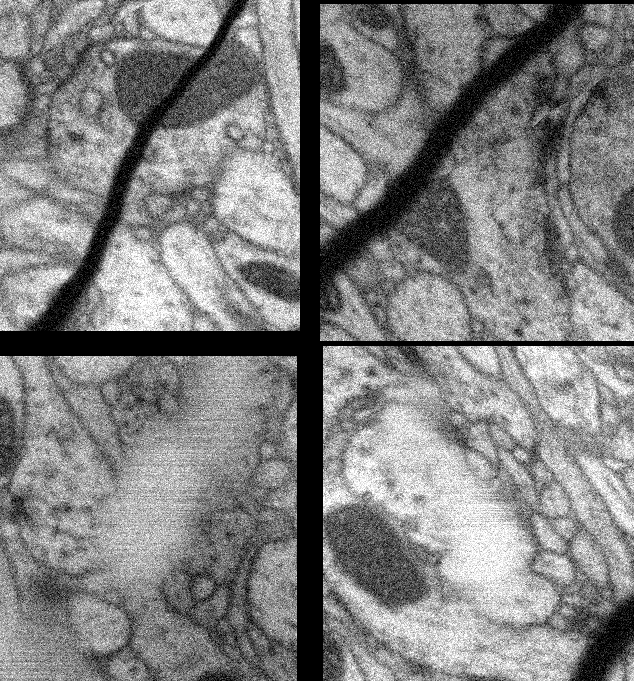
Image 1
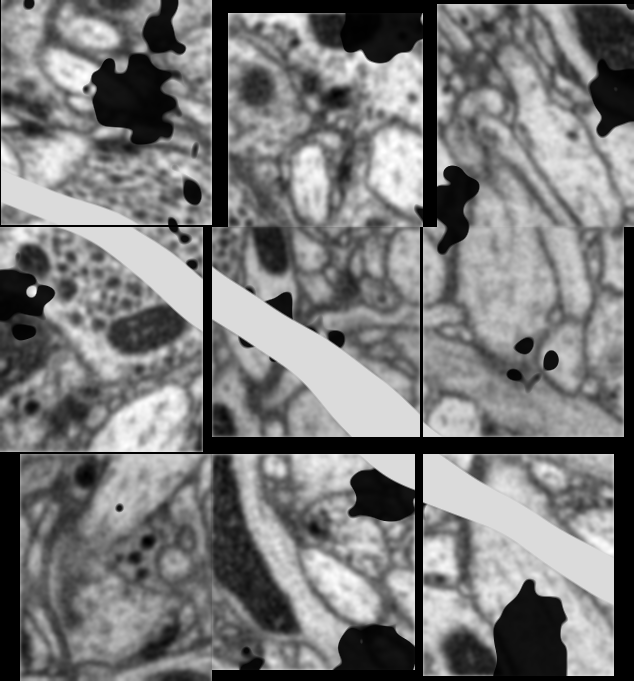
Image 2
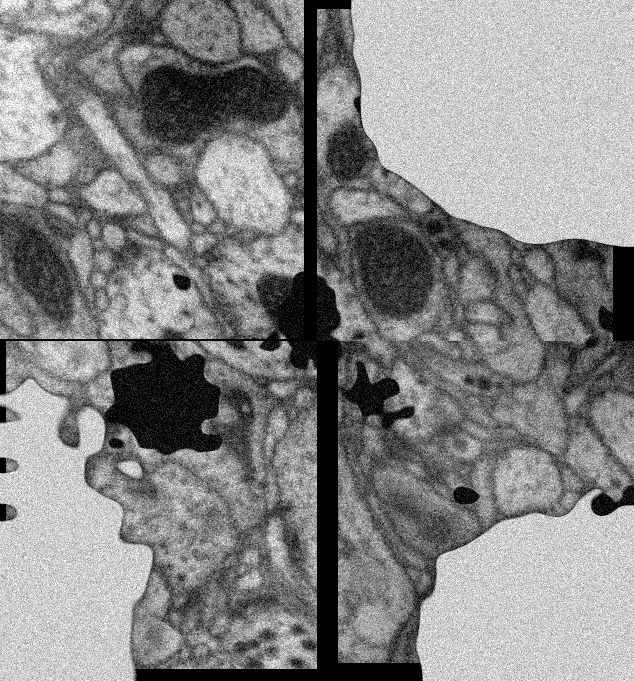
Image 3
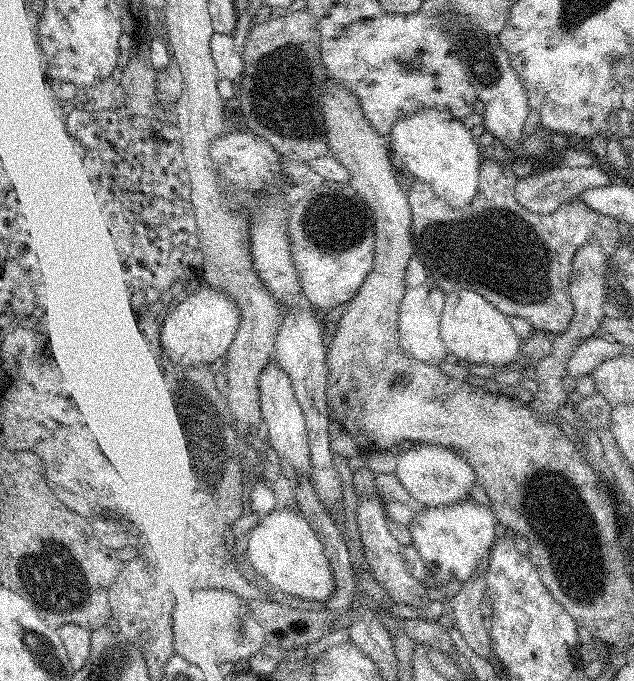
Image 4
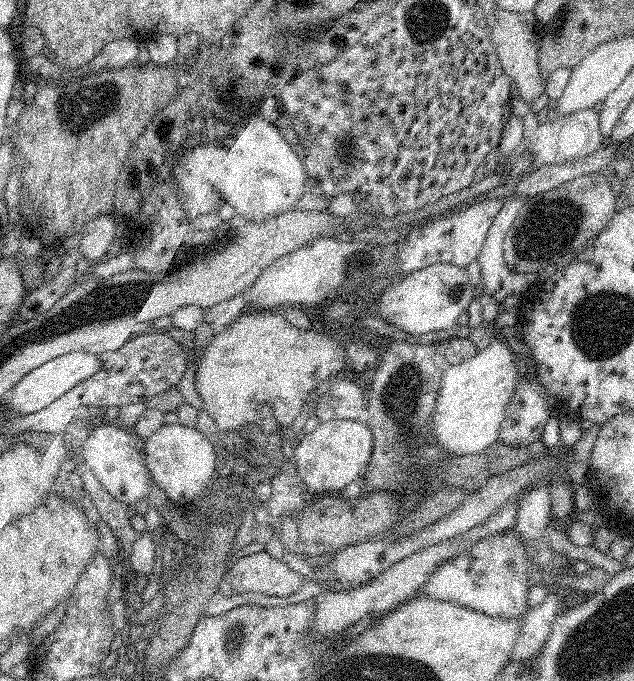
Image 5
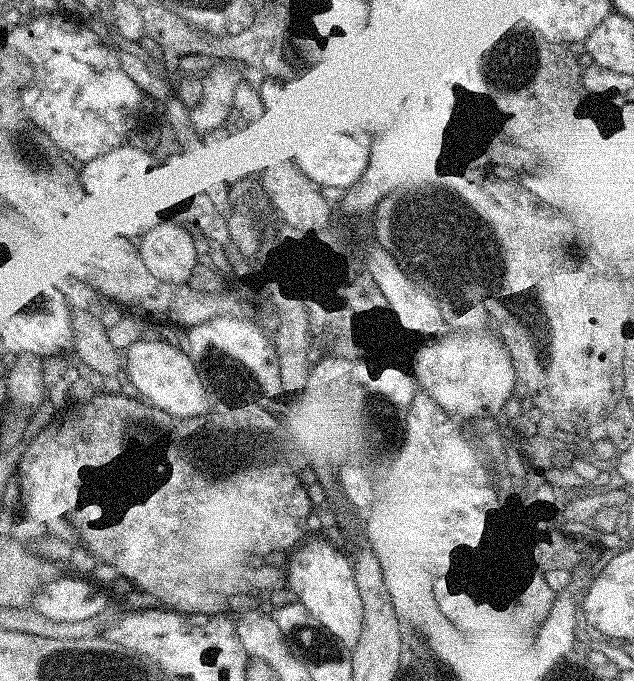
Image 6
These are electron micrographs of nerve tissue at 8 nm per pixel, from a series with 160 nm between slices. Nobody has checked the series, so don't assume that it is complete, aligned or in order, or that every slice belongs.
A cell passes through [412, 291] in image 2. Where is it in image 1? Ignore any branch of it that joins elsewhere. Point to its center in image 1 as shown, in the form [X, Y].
[180, 11]

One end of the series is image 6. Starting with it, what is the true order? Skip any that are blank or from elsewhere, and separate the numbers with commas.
6, 1, 4, 3, 5, 2

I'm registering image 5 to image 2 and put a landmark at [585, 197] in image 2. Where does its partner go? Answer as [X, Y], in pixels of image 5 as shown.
[422, 577]

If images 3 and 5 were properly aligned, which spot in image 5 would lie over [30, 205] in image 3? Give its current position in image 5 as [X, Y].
[551, 641]

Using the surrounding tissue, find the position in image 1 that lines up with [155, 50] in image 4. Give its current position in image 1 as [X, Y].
[210, 597]

